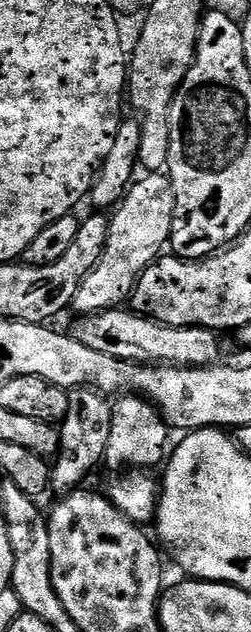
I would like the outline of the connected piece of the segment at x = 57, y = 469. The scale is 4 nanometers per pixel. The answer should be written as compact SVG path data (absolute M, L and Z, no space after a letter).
M81 387L69 392L70 407L60 422L60 447L54 454L52 465L52 489L60 495L77 492L80 485L99 465L106 455L106 443L110 443L110 419L113 402L99 389Z

